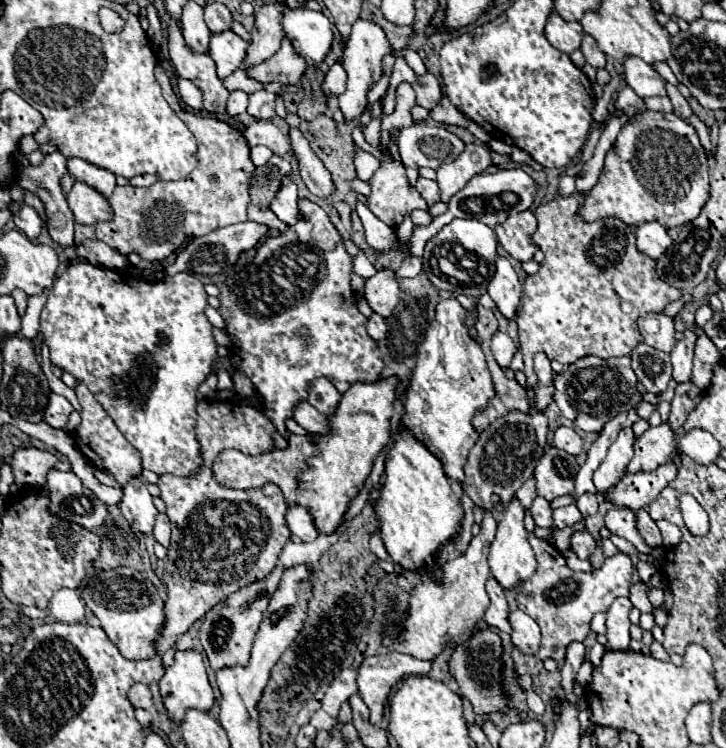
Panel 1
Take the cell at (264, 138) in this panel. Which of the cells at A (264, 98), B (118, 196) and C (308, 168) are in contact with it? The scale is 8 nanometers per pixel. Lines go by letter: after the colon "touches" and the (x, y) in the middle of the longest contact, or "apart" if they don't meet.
A: touches (265, 119)
B: touches (246, 140)
C: touches (291, 145)

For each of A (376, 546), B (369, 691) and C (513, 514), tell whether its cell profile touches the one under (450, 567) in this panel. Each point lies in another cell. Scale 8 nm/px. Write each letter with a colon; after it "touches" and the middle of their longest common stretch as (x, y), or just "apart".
A: apart
B: touches (409, 654)
C: touches (489, 546)

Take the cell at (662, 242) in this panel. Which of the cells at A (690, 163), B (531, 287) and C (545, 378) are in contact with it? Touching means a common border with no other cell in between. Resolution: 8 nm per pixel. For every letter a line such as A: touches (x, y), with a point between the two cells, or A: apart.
A: touches (654, 220)
B: touches (639, 249)
C: apart

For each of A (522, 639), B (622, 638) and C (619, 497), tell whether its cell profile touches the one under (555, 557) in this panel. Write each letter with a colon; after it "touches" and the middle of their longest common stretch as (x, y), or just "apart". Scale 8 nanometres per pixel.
A: touches (537, 624)
B: touches (615, 599)
C: apart

